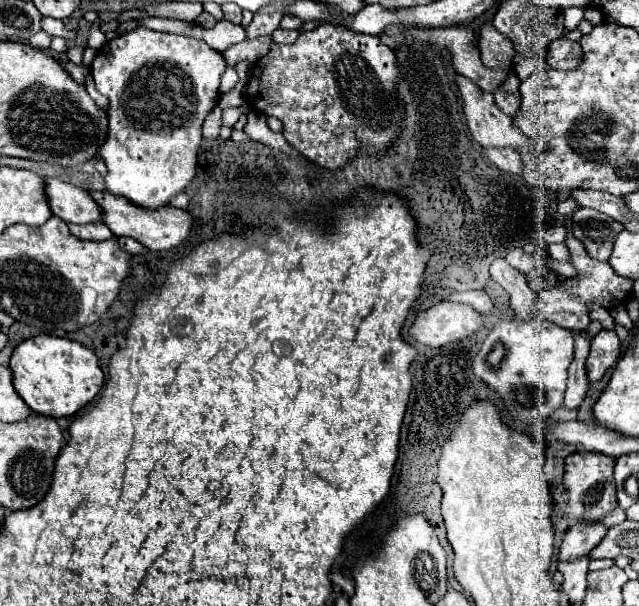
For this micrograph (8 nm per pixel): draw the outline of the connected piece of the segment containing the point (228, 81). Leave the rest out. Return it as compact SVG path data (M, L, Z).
M228 68L228 70L224 72L224 76L222 76L222 86L220 86L220 90L222 90L224 94L228 94L228 92L236 86L236 82L238 82L236 70L234 70L234 68Z

